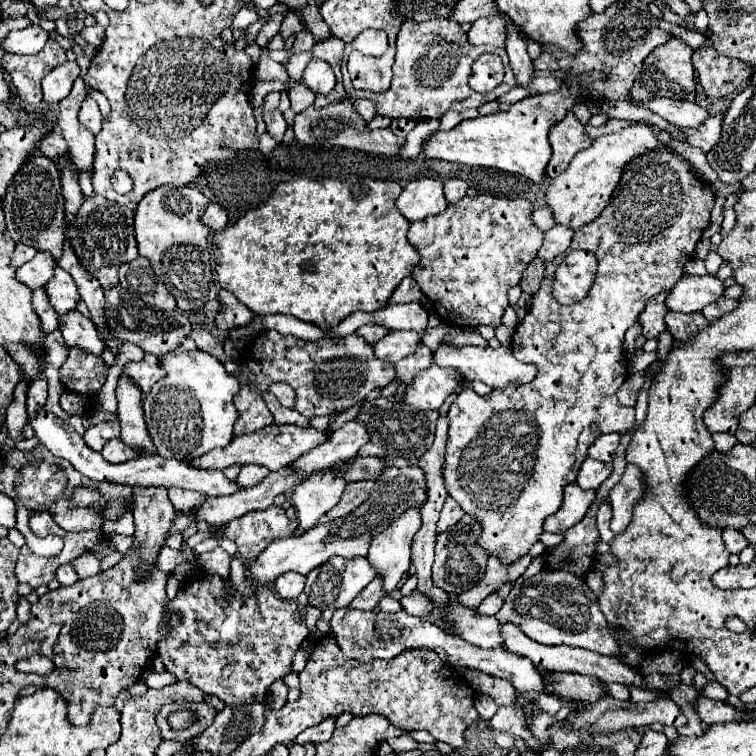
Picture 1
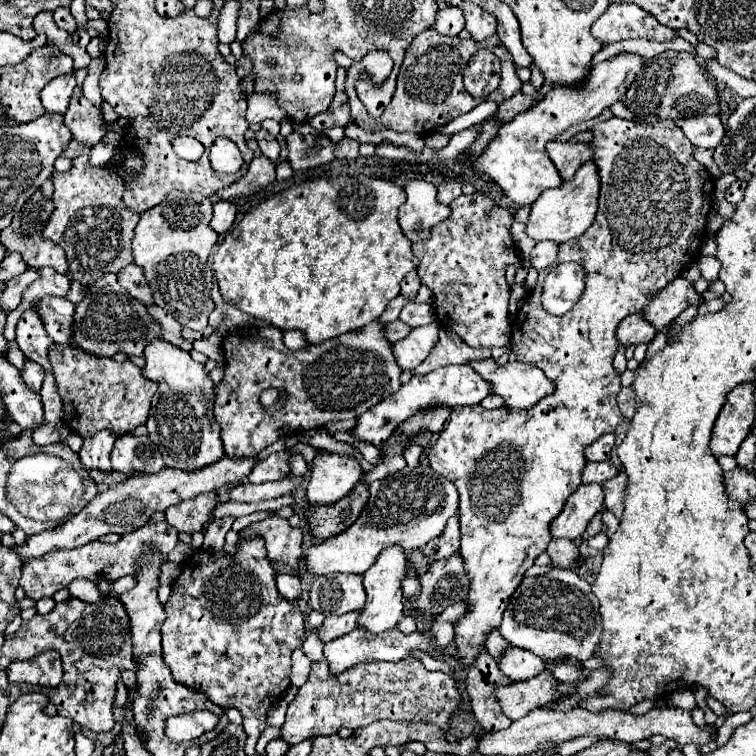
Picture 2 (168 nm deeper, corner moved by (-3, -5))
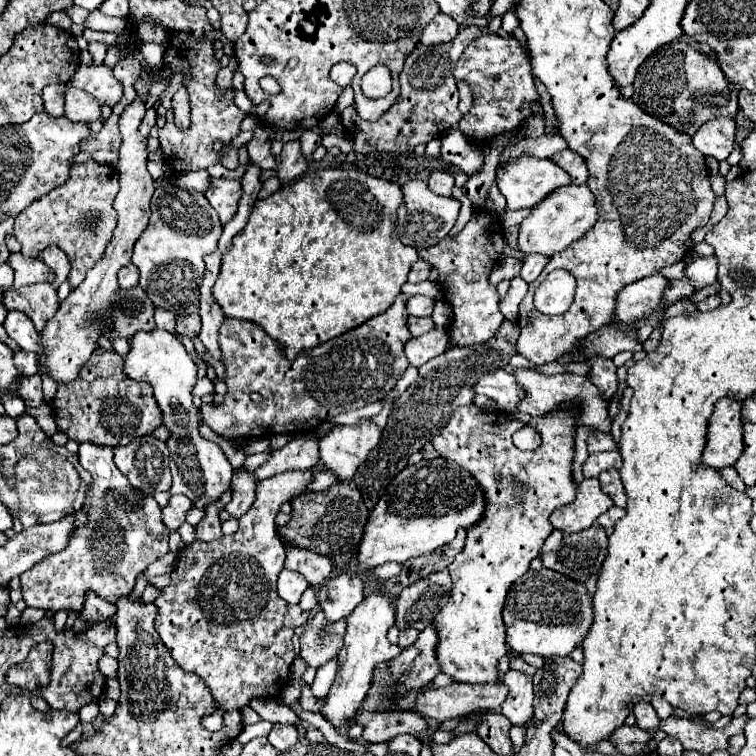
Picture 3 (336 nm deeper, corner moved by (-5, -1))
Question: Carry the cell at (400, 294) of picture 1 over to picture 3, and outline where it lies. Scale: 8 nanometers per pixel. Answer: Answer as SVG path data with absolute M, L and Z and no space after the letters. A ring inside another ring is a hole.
M418 259L418 261L412 265L412 269L410 269L408 281L410 281L410 283L420 283L420 281L428 279L428 273L430 273L430 265L428 265L426 261Z

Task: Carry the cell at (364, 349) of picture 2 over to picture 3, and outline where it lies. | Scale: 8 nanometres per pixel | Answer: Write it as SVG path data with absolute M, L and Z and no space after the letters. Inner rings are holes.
M398 295L396 301L390 305L388 311L372 317L370 321L358 325L356 329L330 339L326 343L316 345L314 349L300 351L294 361L286 359L286 351L282 351L280 343L274 343L270 335L264 335L262 327L256 323L244 321L244 319L226 319L220 327L220 349L222 349L222 365L226 367L226 385L228 391L224 395L224 403L220 405L202 405L204 423L222 439L236 441L236 439L262 439L268 435L304 435L314 431L320 423L324 423L328 417L360 409L368 403L380 401L386 397L390 389L394 389L400 375L410 365L404 355L404 343L412 337L406 327L406 295ZM258 391L262 395L262 403L256 405L250 399L250 393Z

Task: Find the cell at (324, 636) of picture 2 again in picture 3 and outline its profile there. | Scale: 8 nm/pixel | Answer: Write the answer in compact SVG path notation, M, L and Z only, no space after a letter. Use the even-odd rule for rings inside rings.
M318 611L308 621L300 637L300 653L306 659L306 663L312 667L320 667L328 659L332 659L342 647L344 631L346 631L346 619L330 623L322 615L322 611Z

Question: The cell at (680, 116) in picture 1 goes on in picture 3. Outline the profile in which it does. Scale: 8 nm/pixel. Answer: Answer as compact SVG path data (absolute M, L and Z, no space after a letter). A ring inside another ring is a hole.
M712 119L706 127L700 127L692 137L692 143L704 155L712 155L718 161L724 161L734 149L736 123L734 119Z

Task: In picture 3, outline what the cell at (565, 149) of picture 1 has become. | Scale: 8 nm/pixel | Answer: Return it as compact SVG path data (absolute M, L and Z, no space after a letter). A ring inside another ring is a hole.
M564 149L560 153L554 153L552 155L552 161L556 165L560 165L572 177L572 183L584 183L588 179L586 161L578 153L574 153L570 149Z

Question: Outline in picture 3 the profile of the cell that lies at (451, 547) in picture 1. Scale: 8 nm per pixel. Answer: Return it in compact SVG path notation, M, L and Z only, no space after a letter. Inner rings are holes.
M448 569L408 585L396 599L396 627L414 627L422 631L442 611L450 599L452 579Z

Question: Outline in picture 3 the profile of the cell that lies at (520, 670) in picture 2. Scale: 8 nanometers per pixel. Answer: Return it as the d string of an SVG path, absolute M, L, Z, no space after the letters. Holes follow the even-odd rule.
M508 671L502 681L510 689L510 699L502 703L502 715L506 715L512 725L522 725L532 717L534 701L534 681L530 675L520 671Z

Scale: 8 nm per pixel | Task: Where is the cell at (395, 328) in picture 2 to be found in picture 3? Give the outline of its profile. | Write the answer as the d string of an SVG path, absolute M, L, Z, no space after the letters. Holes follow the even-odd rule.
M408 317L408 331L412 333L412 337L418 337L418 335L424 335L426 331L434 329L434 323L430 317Z

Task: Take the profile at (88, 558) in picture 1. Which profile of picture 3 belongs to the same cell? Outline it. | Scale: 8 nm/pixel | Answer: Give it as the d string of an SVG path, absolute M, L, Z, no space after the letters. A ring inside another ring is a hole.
M168 553L168 555L164 555L162 559L158 559L156 563L152 563L146 571L144 571L144 577L146 579L152 579L152 577L156 577L156 575L164 575L164 573L170 573L172 569L174 569L174 561L176 561L176 553Z

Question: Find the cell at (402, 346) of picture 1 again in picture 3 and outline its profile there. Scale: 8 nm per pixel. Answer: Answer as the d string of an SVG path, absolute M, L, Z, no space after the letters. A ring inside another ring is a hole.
M434 329L434 331L428 331L426 335L422 337L414 337L406 343L404 347L404 353L408 357L408 361L414 365L414 367L420 367L422 363L430 361L432 357L444 353L448 349L448 333L446 331L440 331L440 329Z

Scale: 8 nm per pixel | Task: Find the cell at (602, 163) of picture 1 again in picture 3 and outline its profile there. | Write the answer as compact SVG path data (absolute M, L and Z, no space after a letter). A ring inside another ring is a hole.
M572 183L568 187L558 187L558 191L542 199L538 207L532 207L530 215L520 223L518 247L524 255L542 253L546 257L552 257L554 253L566 249L572 241L580 239L596 223L596 215L598 213L596 213L594 195L586 183L582 185Z

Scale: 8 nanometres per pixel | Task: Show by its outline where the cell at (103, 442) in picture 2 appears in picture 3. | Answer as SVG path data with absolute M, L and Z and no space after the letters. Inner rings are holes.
M80 443L80 463L92 475L92 489L86 495L86 511L90 515L90 523L86 527L78 527L70 545L54 555L36 563L30 571L20 575L24 601L30 607L40 607L46 611L82 611L84 593L94 591L102 599L116 603L118 597L124 597L132 591L136 577L154 561L164 557L168 549L166 527L162 527L160 505L154 497L146 497L142 511L132 513L120 507L114 499L106 497L106 491L122 491L124 495L132 493L128 479L120 473L114 463L112 447L98 447L96 443Z

